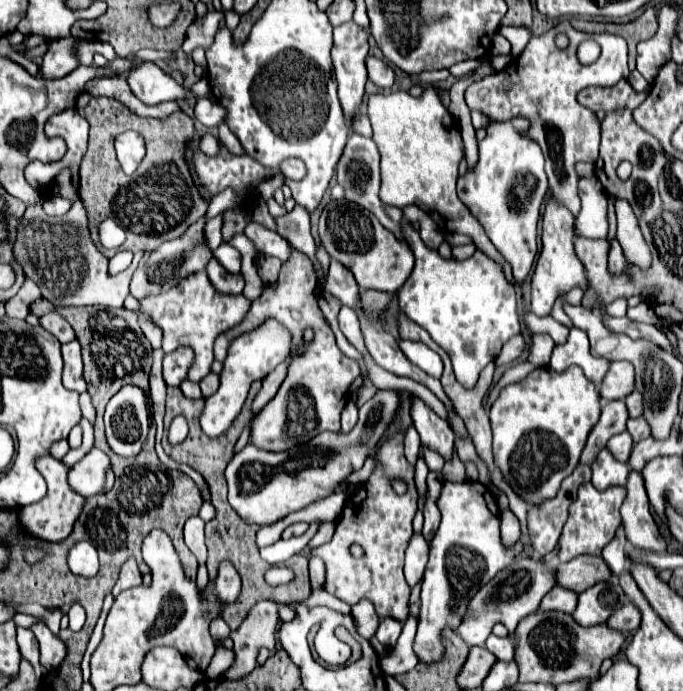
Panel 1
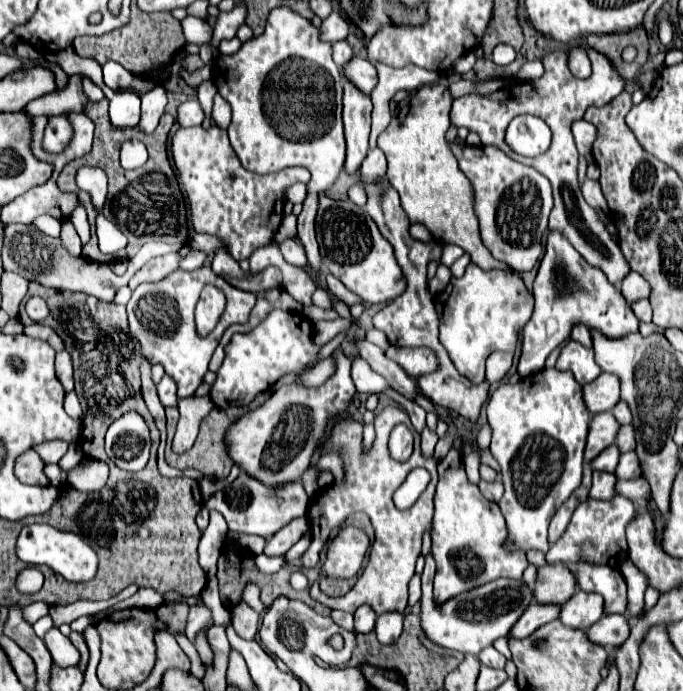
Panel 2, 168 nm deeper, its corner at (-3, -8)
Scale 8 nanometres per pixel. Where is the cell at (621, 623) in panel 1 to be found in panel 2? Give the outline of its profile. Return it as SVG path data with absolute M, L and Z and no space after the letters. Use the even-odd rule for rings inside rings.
M612 614L608 618L600 618L594 626L590 626L586 636L590 642L594 642L598 646L610 648L610 646L620 646L620 642L624 642L624 638L628 638L628 630L630 630L628 620L624 616Z

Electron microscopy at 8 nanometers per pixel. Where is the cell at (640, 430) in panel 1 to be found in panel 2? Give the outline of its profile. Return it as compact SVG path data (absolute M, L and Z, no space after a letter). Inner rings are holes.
M620 426L618 434L616 434L616 446L620 448L620 452L628 452L628 450L636 448L632 426Z

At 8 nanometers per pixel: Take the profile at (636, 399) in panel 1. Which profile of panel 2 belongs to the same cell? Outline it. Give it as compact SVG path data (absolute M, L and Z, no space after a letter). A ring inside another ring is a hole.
M618 402L618 404L612 408L612 414L614 414L614 418L616 418L620 424L630 424L630 422L632 422L632 416L628 414L628 406L624 406L624 402Z

